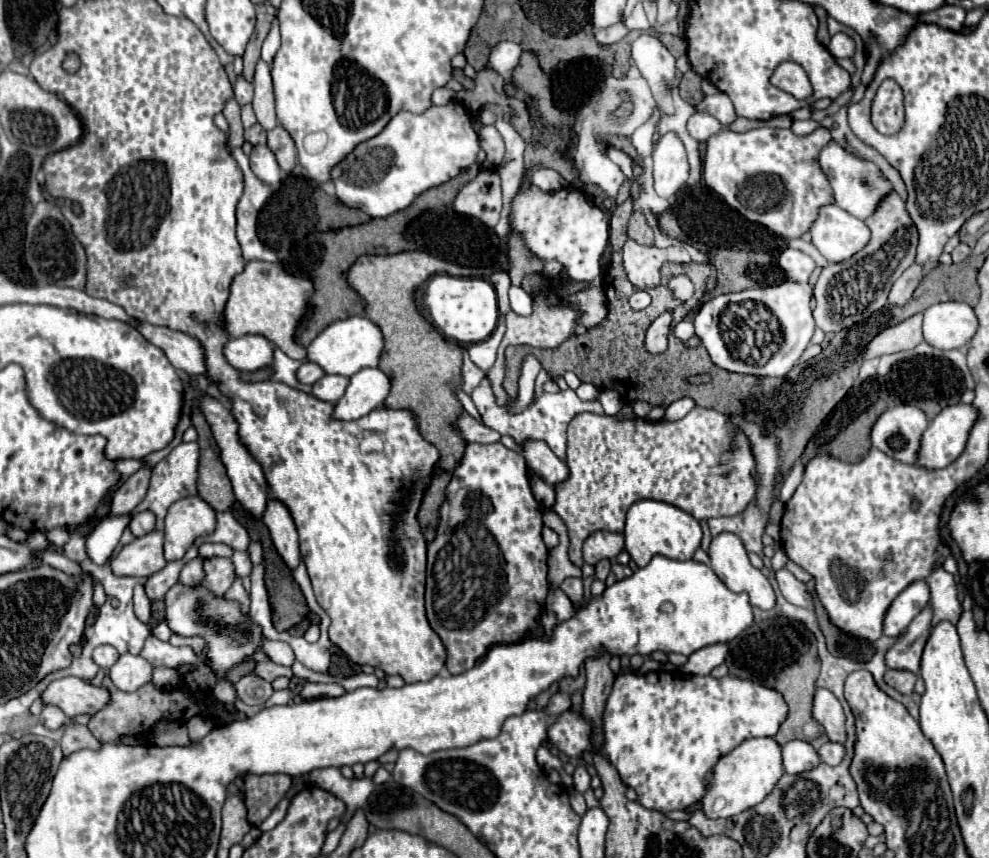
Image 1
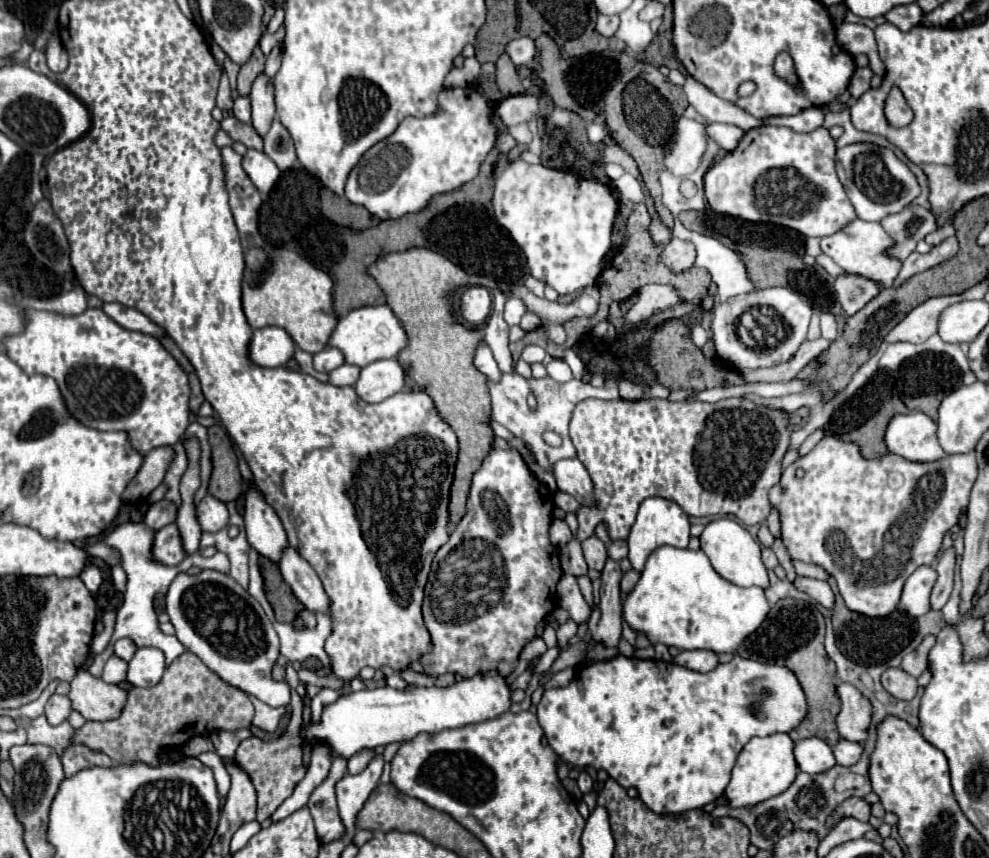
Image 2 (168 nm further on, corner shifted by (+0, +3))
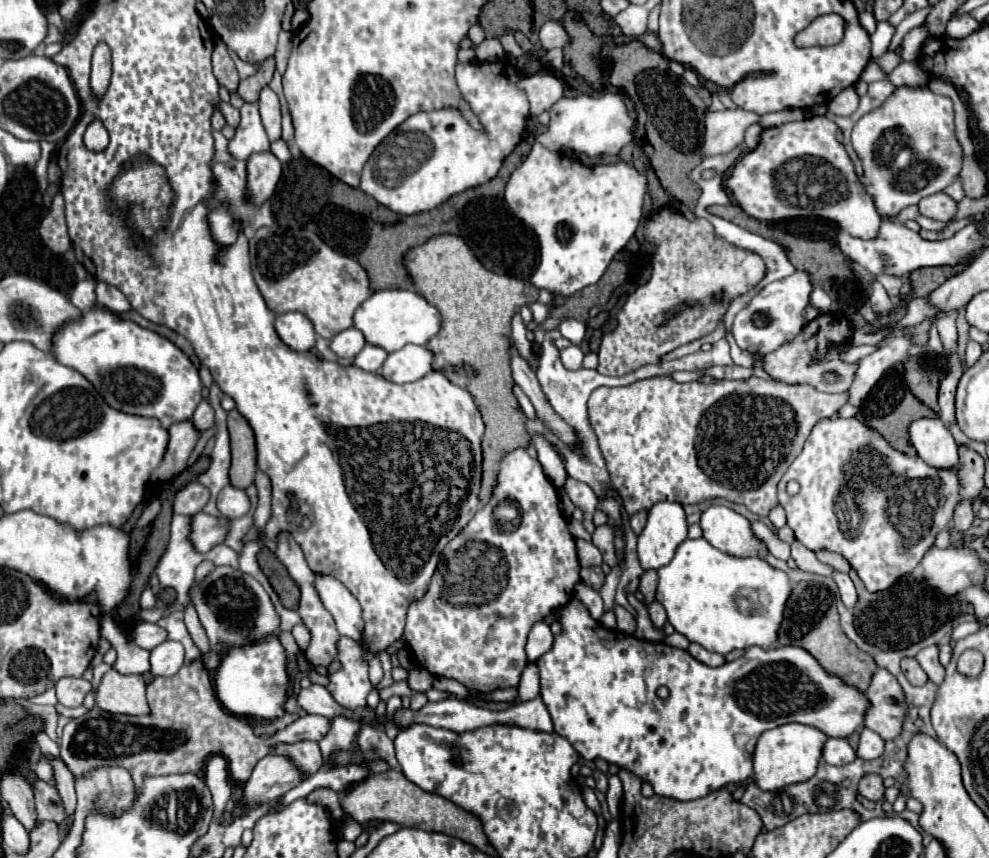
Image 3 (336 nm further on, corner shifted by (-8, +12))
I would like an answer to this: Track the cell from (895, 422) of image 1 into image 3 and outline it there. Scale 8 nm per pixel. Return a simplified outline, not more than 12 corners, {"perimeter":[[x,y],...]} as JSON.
{"perimeter":[[939,418],[909,426],[917,454],[937,470],[959,462],[957,442]]}

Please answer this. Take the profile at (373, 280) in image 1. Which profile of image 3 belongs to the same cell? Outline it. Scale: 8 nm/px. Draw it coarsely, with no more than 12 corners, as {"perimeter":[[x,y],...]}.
{"perimeter":[[441,234],[409,250],[415,292],[443,316],[435,370],[475,398],[481,502],[527,448],[511,318],[539,290]]}

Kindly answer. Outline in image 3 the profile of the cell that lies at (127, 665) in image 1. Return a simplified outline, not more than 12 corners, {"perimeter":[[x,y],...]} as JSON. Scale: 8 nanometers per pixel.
{"perimeter":[[167,640],[151,650],[151,672],[173,676],[185,662],[181,642]]}

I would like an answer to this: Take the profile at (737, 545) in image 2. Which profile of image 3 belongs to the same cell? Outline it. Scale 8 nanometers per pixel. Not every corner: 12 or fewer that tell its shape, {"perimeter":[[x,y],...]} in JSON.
{"perimeter":[[727,506],[701,514],[703,538],[735,556],[767,554],[749,520]]}

